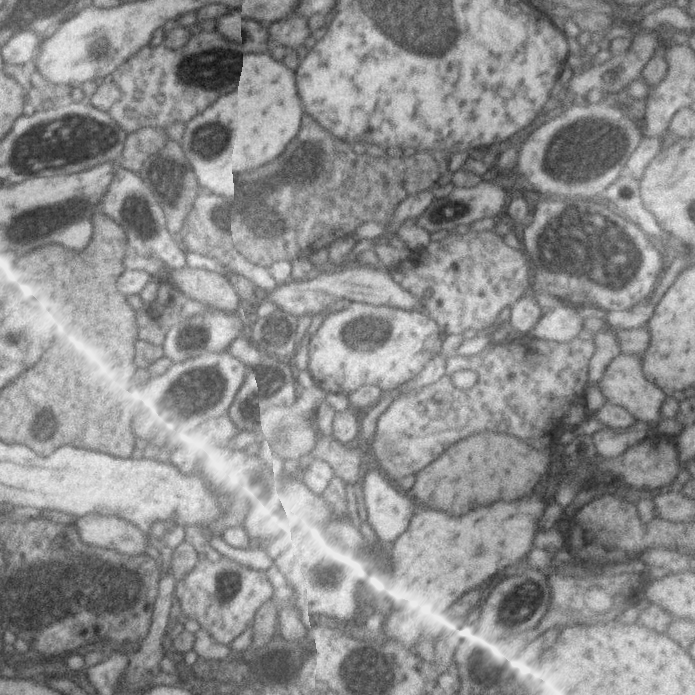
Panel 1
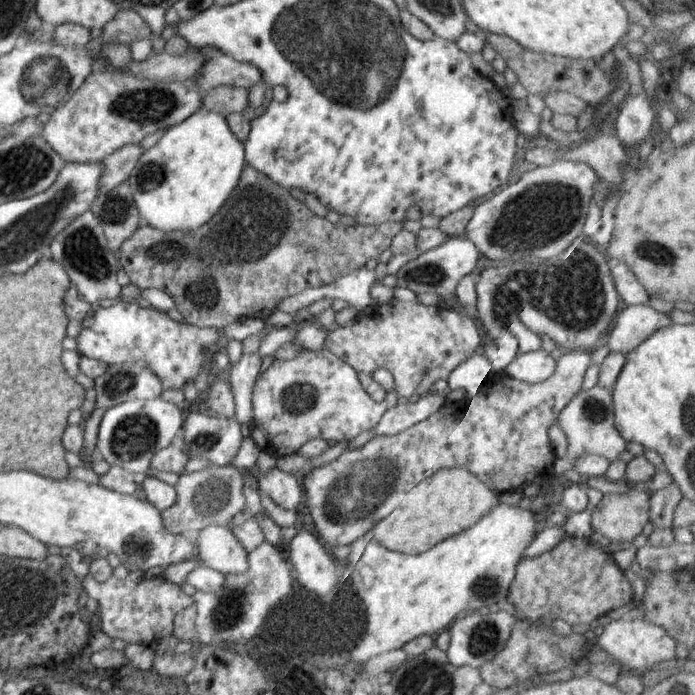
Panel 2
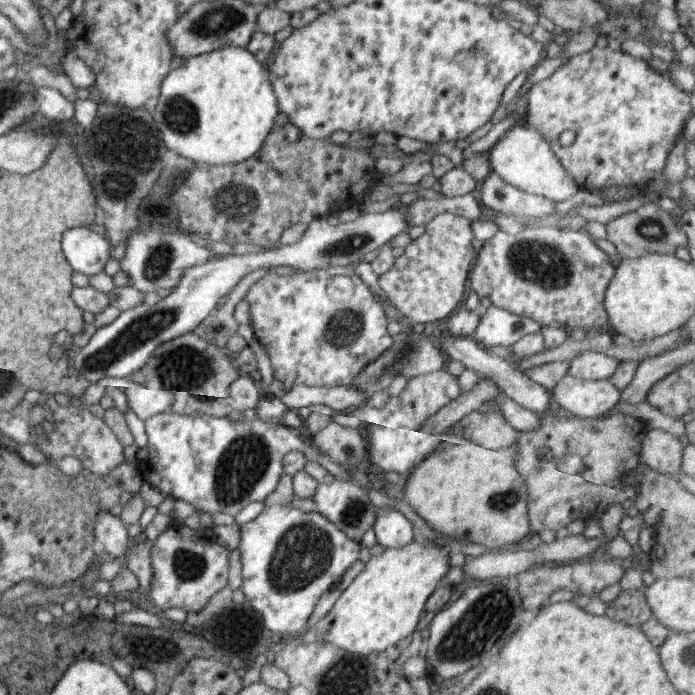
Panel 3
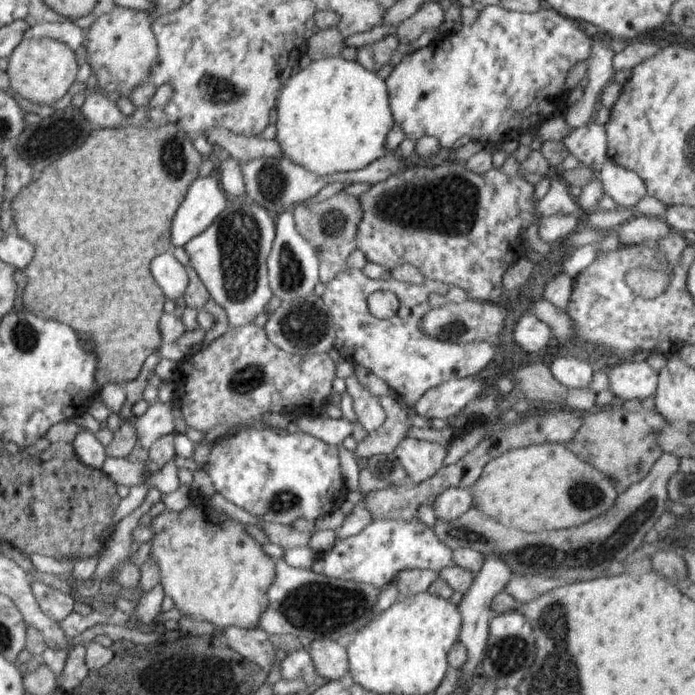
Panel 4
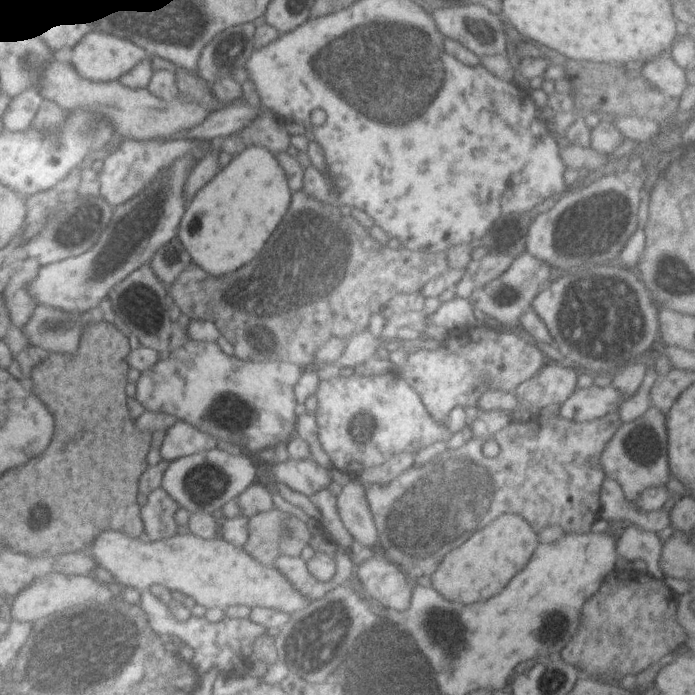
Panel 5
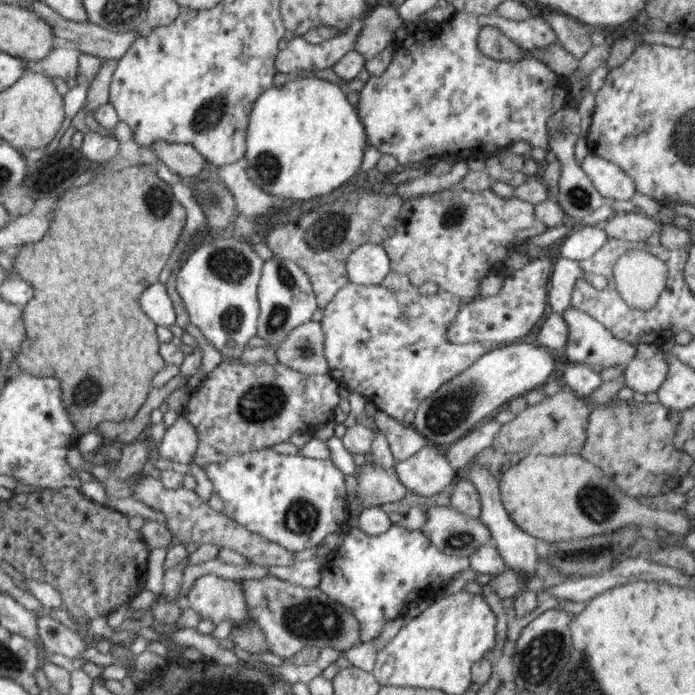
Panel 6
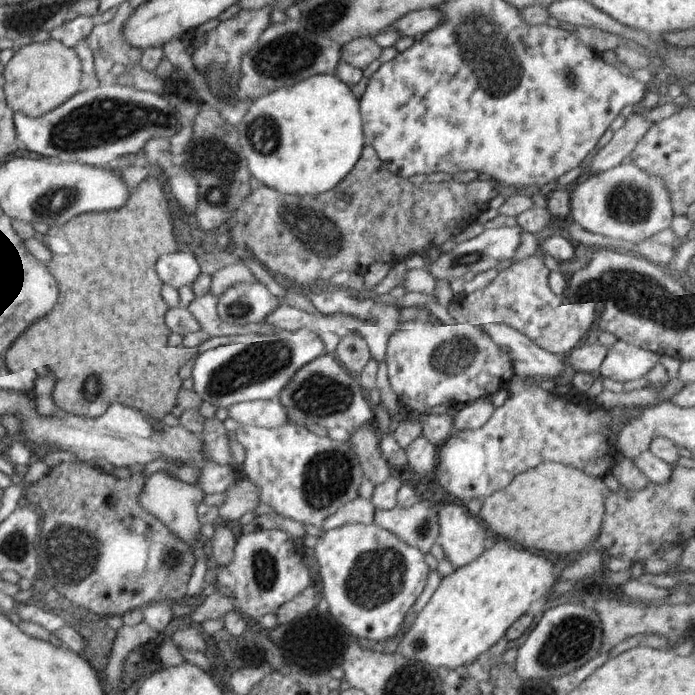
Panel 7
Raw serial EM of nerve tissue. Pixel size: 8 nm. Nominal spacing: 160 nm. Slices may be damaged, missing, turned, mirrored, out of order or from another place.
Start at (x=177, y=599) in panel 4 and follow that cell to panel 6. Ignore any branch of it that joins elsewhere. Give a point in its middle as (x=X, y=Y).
(x=214, y=599)

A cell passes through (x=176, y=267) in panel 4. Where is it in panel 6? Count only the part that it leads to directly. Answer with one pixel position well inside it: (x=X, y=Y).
(x=156, y=303)

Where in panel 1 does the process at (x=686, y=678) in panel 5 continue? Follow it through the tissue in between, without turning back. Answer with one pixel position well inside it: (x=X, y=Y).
(x=687, y=596)

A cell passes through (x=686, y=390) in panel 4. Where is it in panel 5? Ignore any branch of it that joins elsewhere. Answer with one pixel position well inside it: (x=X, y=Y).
(x=637, y=458)

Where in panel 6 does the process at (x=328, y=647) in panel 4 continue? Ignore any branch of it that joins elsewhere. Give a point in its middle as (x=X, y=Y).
(x=352, y=686)

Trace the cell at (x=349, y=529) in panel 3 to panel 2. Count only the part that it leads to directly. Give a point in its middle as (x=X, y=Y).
(x=218, y=549)

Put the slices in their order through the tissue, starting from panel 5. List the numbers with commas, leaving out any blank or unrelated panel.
5, 2, 1, 7, 3, 6, 4

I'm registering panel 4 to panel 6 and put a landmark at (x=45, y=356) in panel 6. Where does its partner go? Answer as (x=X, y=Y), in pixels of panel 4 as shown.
(x=43, y=318)

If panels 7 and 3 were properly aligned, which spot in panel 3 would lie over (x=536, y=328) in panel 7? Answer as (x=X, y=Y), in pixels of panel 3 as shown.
(x=412, y=302)

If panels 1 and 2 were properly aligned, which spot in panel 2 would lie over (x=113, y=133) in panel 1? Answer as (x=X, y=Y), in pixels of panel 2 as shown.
(x=63, y=159)

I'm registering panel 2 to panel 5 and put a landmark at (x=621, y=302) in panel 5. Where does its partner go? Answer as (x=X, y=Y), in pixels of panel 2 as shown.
(x=580, y=267)

